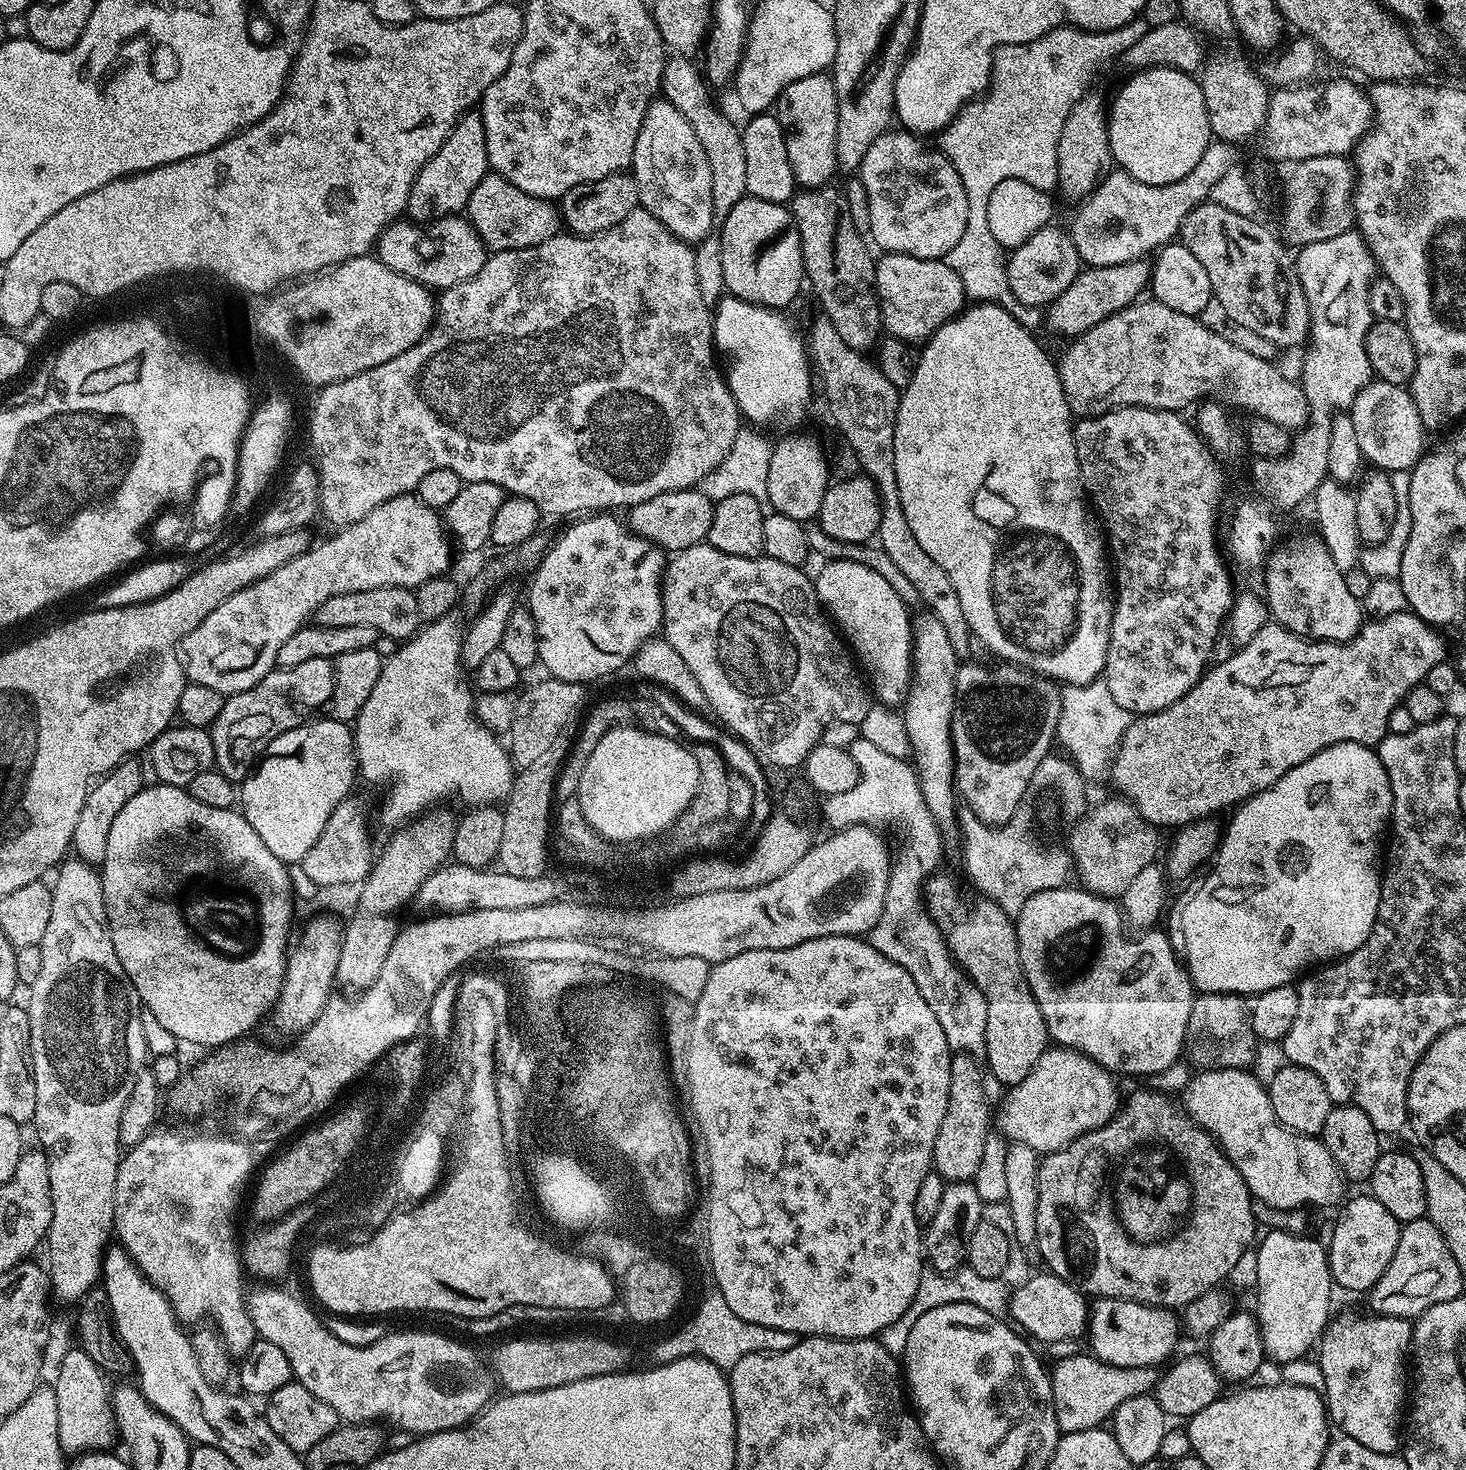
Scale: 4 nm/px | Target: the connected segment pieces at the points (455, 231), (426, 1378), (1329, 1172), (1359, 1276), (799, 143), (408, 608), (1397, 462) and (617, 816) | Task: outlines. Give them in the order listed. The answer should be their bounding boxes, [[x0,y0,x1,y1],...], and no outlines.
[[374,215,489,290],[246,1286,498,1434],[1183,1069,1345,1210],[1326,1194,1402,1294],[774,72,838,189],[314,586,422,642],[1350,379,1426,474],[576,726,699,846]]

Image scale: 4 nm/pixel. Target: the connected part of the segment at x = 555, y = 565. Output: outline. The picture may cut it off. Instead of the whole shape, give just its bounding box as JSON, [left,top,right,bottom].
[526,514,666,686]

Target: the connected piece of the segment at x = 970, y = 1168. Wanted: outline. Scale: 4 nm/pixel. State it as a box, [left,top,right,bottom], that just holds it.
[932,1055,990,1182]

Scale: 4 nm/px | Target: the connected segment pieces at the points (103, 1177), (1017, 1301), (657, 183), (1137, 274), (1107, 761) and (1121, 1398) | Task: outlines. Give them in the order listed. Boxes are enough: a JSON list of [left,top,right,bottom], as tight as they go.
[[27,858,150,1302],[1008,1270,1090,1344],[630,98,714,246],[1044,260,1151,338],[1056,678,1133,783],[1050,1354,1158,1433]]

